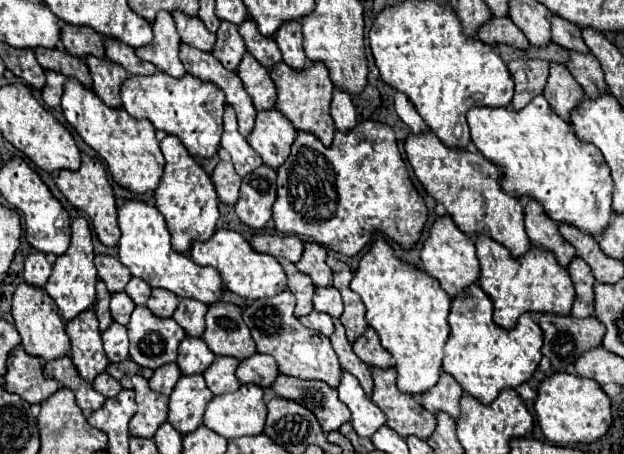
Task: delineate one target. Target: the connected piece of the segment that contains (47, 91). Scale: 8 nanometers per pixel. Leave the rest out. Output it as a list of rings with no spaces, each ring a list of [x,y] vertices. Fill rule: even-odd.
[[[46,71],[46,87],[42,89],[42,99],[50,109],[60,105],[60,99],[64,93],[64,83],[66,83],[66,79],[62,79],[62,75],[50,75],[50,71]]]

